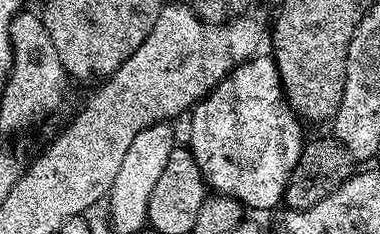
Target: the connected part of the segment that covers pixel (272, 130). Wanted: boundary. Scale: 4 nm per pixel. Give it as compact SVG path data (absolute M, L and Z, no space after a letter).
M258 55L249 58L241 65L235 66L221 82L205 96L205 100L197 102L191 110L193 118L189 121L189 141L187 141L187 148L193 153L195 163L199 163L199 171L205 177L205 184L214 194L223 197L234 197L237 202L245 206L246 210L253 211L253 209L273 209L278 204L282 204L285 196L285 188L291 179L291 171L295 171L295 163L299 163L299 155L302 149L305 148L307 140L306 134L301 134L303 122L296 113L289 107L288 101L285 100L281 92L281 76L277 70L277 65L273 62L272 56Z

